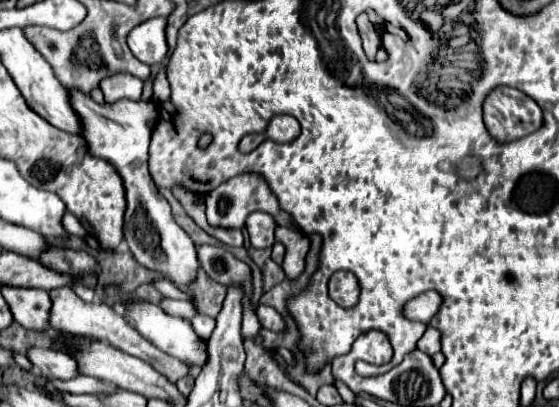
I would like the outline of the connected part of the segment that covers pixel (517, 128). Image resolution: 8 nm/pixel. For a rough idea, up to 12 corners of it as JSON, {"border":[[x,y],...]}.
{"border":[[496,87],[484,123],[508,143],[540,129],[542,111],[526,93]]}

